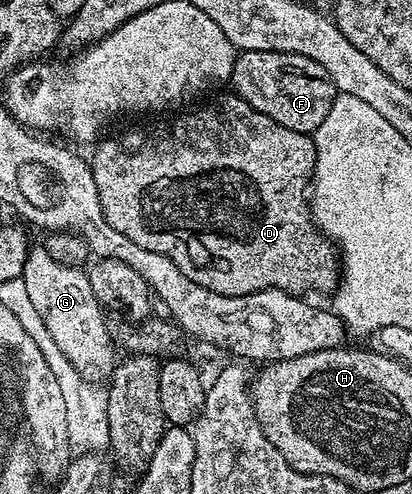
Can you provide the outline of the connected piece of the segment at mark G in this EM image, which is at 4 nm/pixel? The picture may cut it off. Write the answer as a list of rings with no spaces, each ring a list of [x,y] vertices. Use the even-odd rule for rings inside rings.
[[[32,247],[24,264],[23,279],[35,310],[41,312],[62,355],[89,381],[100,383],[103,377],[104,380],[111,378],[118,364],[118,346],[112,340],[109,318],[90,288],[87,272],[83,268],[63,266],[52,259],[44,247]]]

